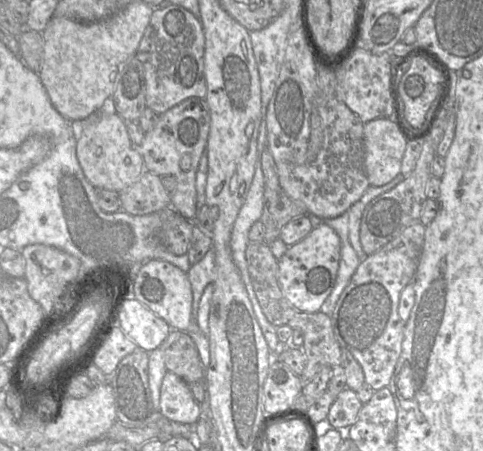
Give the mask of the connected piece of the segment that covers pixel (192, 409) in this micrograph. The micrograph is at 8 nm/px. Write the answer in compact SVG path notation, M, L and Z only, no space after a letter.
M167 371L160 388L160 412L171 421L195 425L200 418L200 404L194 399L189 386L175 373Z

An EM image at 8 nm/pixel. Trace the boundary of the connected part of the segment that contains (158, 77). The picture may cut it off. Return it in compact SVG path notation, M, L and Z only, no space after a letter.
M175 4L154 8L136 51L144 67L147 106L160 115L188 98L205 98L204 52L205 36L198 17Z

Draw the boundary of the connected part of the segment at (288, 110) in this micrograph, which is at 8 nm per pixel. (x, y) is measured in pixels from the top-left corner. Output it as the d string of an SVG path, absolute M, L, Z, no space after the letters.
M301 28L290 33L279 77L268 104L267 147L277 168L282 190L302 202L309 214L332 219L347 212L370 186L365 171L363 122L337 97L324 95L317 85L317 65Z

